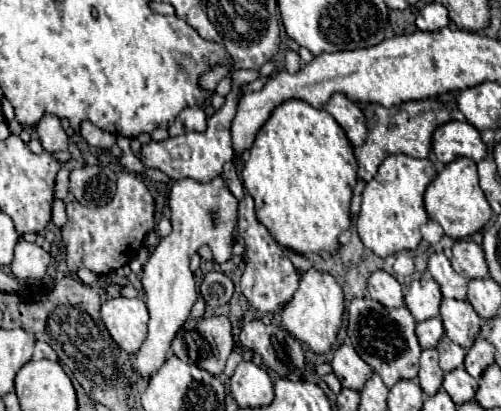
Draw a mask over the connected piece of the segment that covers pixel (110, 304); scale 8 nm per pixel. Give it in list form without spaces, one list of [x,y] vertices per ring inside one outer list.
[[[112,298],[102,304],[102,322],[106,324],[110,336],[114,342],[130,352],[136,354],[146,340],[146,330],[148,330],[148,310],[146,302],[142,298]]]

